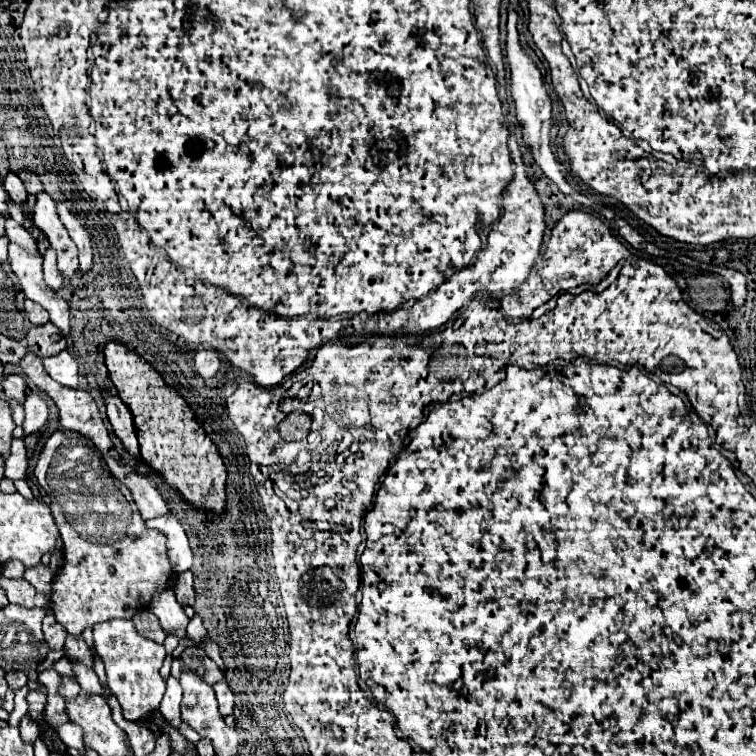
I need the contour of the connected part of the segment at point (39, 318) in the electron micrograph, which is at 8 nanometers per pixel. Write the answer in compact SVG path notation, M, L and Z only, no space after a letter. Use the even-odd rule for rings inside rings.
M25 300L25 314L33 326L43 326L49 322L49 314L45 314L45 310L41 306L37 306L35 302L29 302L29 300Z

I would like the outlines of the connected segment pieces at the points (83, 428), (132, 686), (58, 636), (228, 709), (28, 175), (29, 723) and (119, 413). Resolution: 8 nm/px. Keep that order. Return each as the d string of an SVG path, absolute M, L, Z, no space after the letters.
M31 352L21 358L19 366L23 368L23 374L25 374L41 392L45 392L45 394L55 402L55 406L59 408L59 424L61 424L63 428L77 430L79 434L83 434L85 438L89 438L89 440L99 448L99 452L109 454L109 456L113 456L113 458L119 458L119 454L117 454L117 450L113 448L113 442L111 442L111 438L109 438L109 432L107 432L107 428L105 428L105 424L103 424L103 420L101 420L99 408L97 408L97 404L95 404L95 400L91 398L89 392L85 392L85 390L69 390L69 388L57 384L55 380L51 380L49 374L45 372L43 364L41 364L41 358L35 356L35 354L31 354Z
M109 620L95 624L93 638L95 650L99 652L105 664L107 686L119 700L123 708L123 718L129 722L137 722L145 714L157 710L165 692L165 680L159 676L159 668L167 654L163 644L155 644L137 634L131 620Z
M47 614L43 618L43 634L45 634L45 640L47 640L51 650L63 650L63 644L65 644L65 638L67 638L67 630L55 620L53 614Z
M215 682L215 684L213 684L213 690L215 690L215 696L217 696L219 712L221 712L223 716L233 714L233 692L231 692L231 688L227 686L227 682Z
M19 170L19 172L17 172L17 176L25 182L25 186L27 186L29 194L33 194L33 192L41 192L41 190L43 190L43 186L41 186L41 182L39 182L37 174L33 174L31 170Z
M25 714L23 716L23 720L21 720L21 724L19 724L19 730L21 730L21 738L27 742L35 742L35 738L39 736L39 726L37 726L37 722L29 716L29 714Z
M107 392L103 398L105 398L105 406L107 406L107 418L109 418L117 438L121 438L121 442L129 454L139 456L139 442L137 442L137 434L133 430L133 420L131 420L129 408L123 404L123 400L119 396L115 396L111 392Z

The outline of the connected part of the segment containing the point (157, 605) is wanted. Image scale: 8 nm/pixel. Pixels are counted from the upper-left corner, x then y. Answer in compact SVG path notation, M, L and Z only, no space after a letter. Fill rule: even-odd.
M161 588L151 598L151 612L157 616L163 630L175 630L179 626L187 626L189 618L183 612L183 606L177 604L173 588Z

